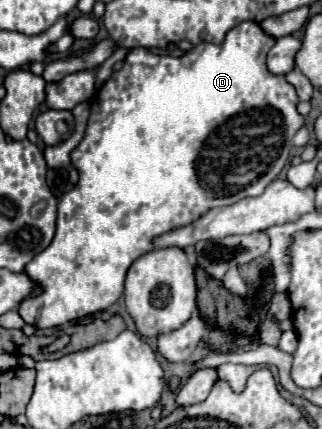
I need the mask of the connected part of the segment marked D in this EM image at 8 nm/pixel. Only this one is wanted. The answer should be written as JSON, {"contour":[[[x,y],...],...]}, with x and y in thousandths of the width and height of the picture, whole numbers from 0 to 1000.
{"contour":[[[758,49],[702,82],[689,105],[621,100],[621,105],[596,110],[584,124],[571,124],[565,133],[478,128],[478,124],[453,119],[447,110],[410,114],[398,124],[379,161],[348,170],[348,179],[298,217],[298,226],[280,245],[280,273],[273,273],[261,324],[217,357],[224,385],[236,389],[248,422],[224,445],[199,450],[180,469],[174,548],[168,548],[161,566],[81,618],[81,636],[93,641],[93,650],[106,650],[130,669],[130,688],[68,702],[68,711],[56,720],[56,730],[68,734],[68,744],[87,758],[118,758],[124,767],[155,767],[155,762],[180,762],[211,748],[230,748],[242,739],[348,716],[385,683],[391,632],[429,599],[441,599],[447,590],[478,580],[478,566],[472,566],[478,552],[509,548],[547,529],[571,529],[571,524],[621,510],[640,492],[652,492],[665,483],[708,483],[764,459],[795,459],[826,441],[826,431],[839,422],[851,422],[863,413],[863,403],[876,399],[876,389],[894,375],[907,319],[944,291],[944,273],[919,259],[919,245],[925,245],[919,207],[876,175],[845,175],[826,161],[826,128],[851,100],[857,100],[857,91],[845,82],[832,82],[795,49]]]}

